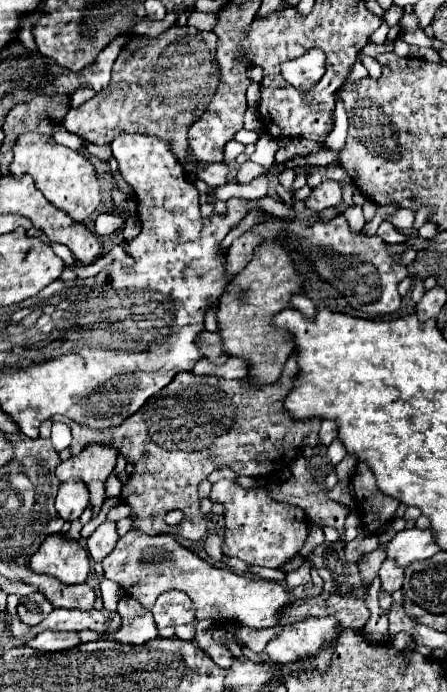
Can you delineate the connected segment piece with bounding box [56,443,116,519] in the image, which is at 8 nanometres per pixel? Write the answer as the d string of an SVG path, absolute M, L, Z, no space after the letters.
M88 445L80 455L62 461L56 467L56 477L60 481L80 479L90 493L92 519L98 515L106 499L106 479L116 465L116 451L110 445Z

